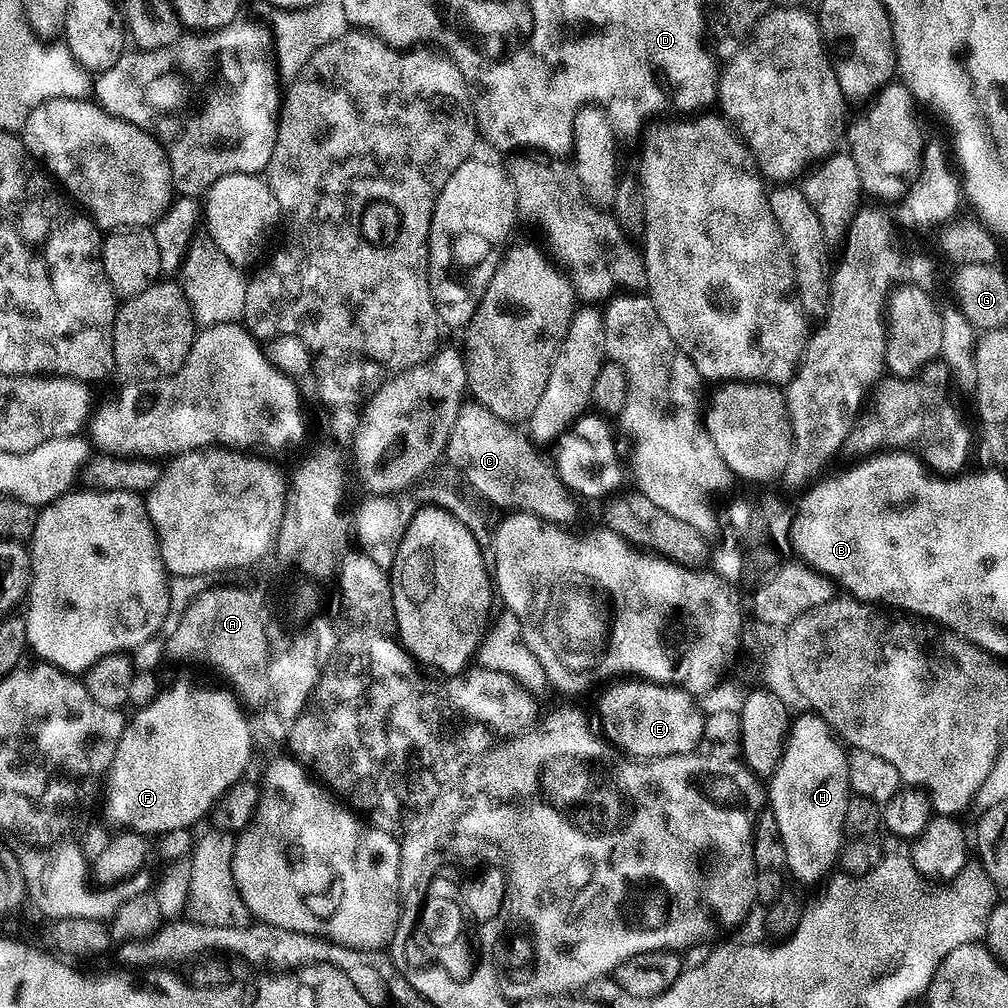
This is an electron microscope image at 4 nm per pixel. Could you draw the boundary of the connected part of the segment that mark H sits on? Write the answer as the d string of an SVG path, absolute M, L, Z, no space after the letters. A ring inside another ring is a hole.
M807 715L791 721L784 753L766 784L766 800L772 803L769 805L774 818L778 818L790 876L792 871L794 879L819 885L837 867L846 840L843 818L850 797L848 752L821 716Z

